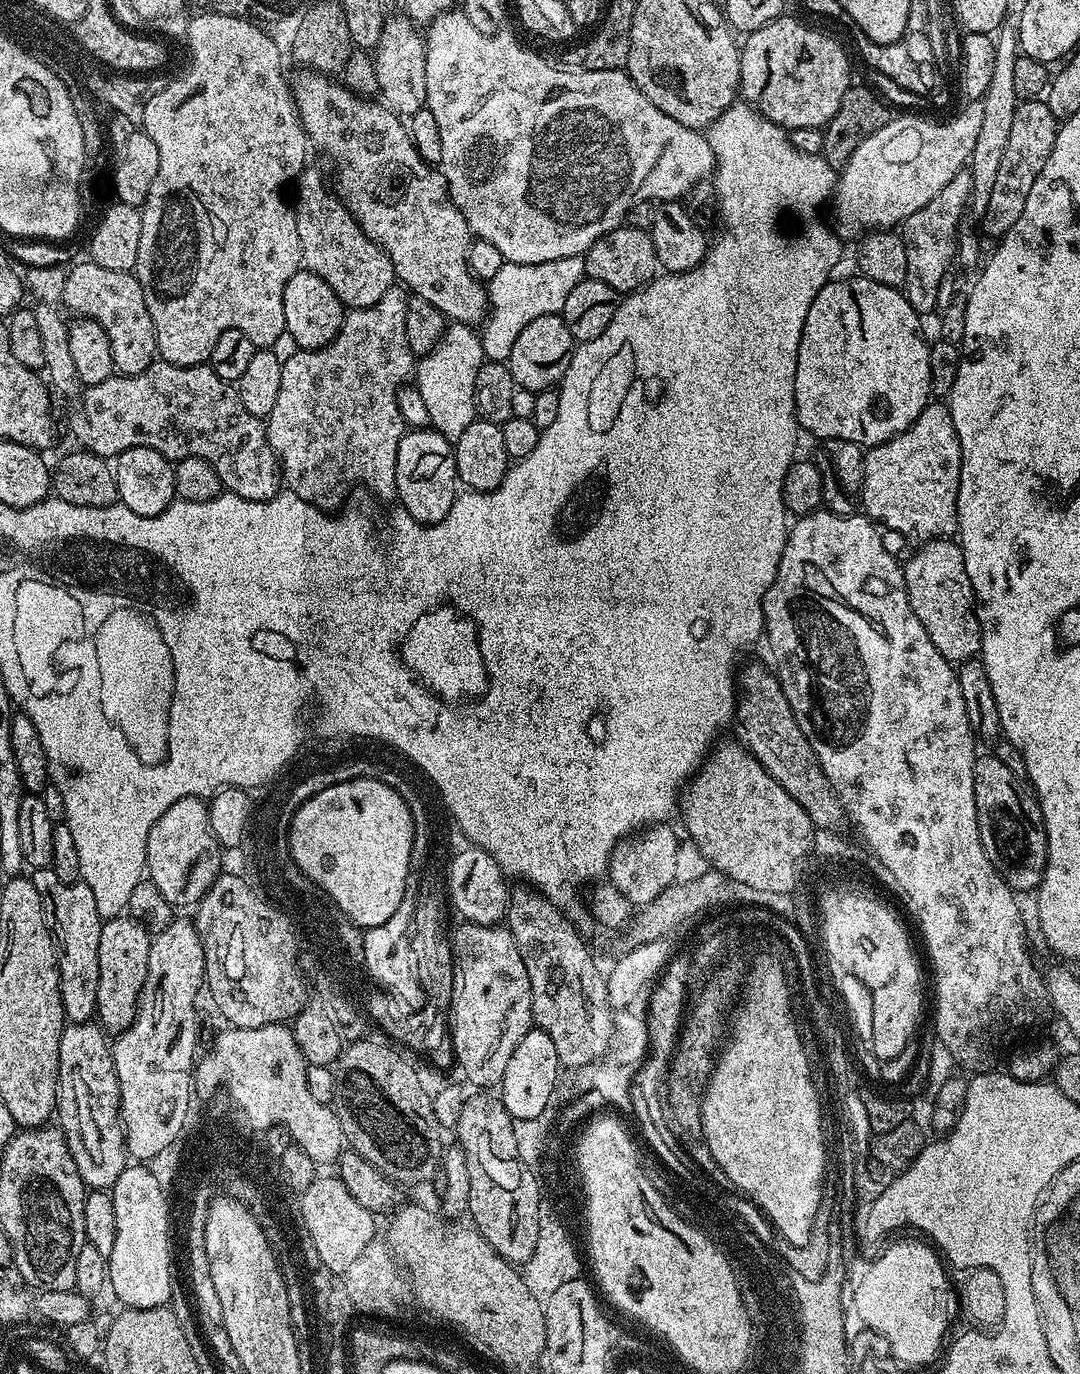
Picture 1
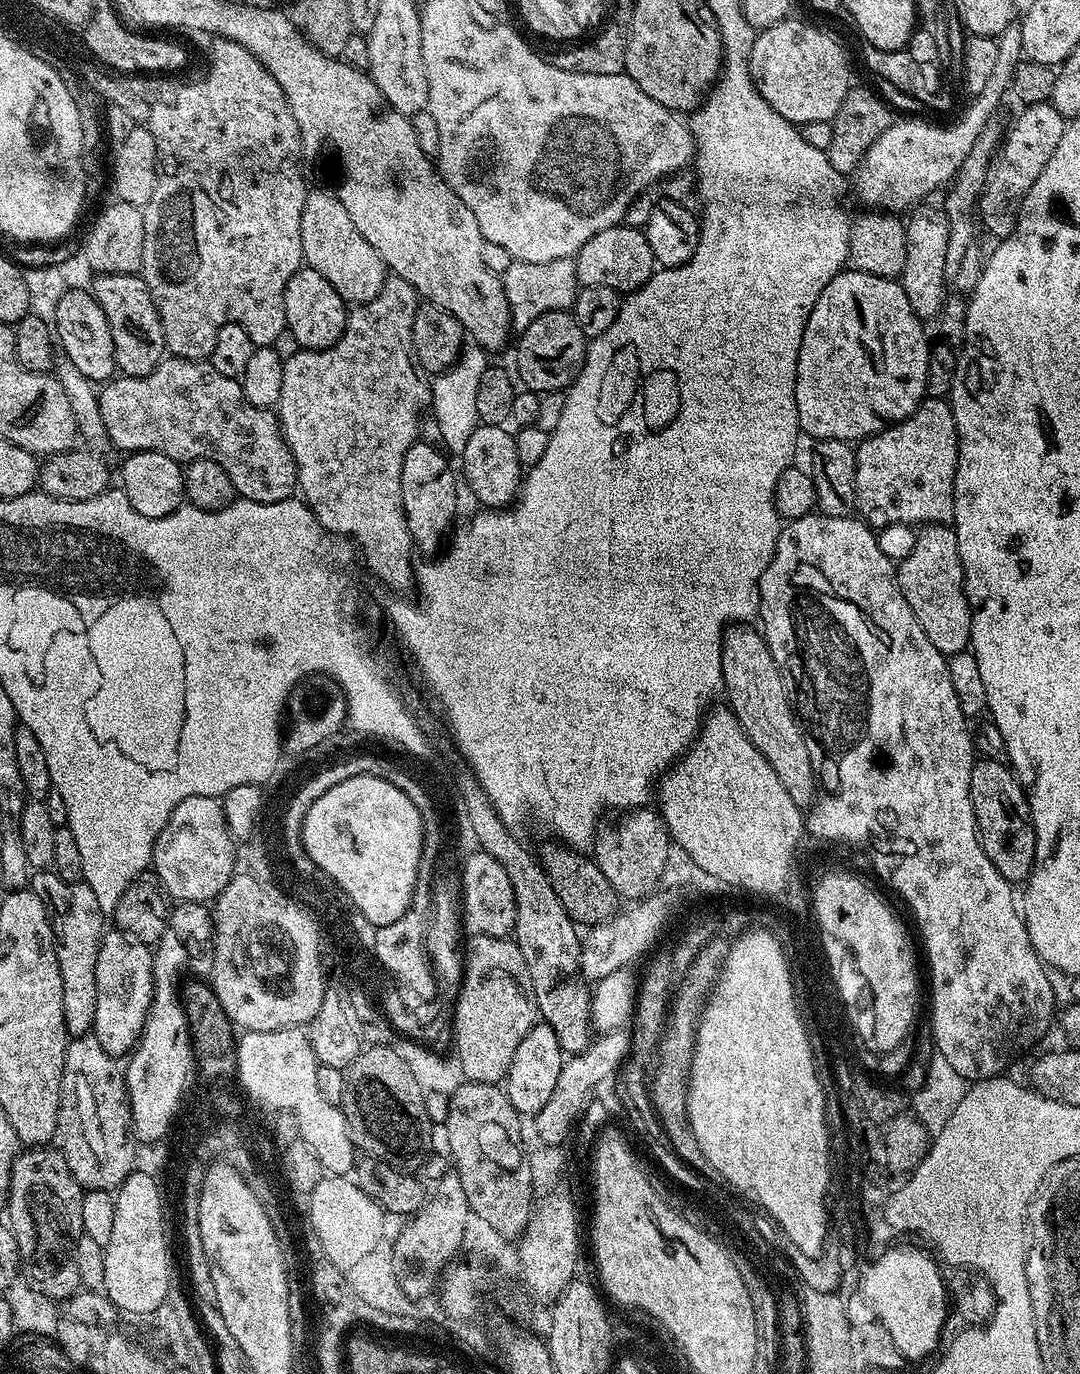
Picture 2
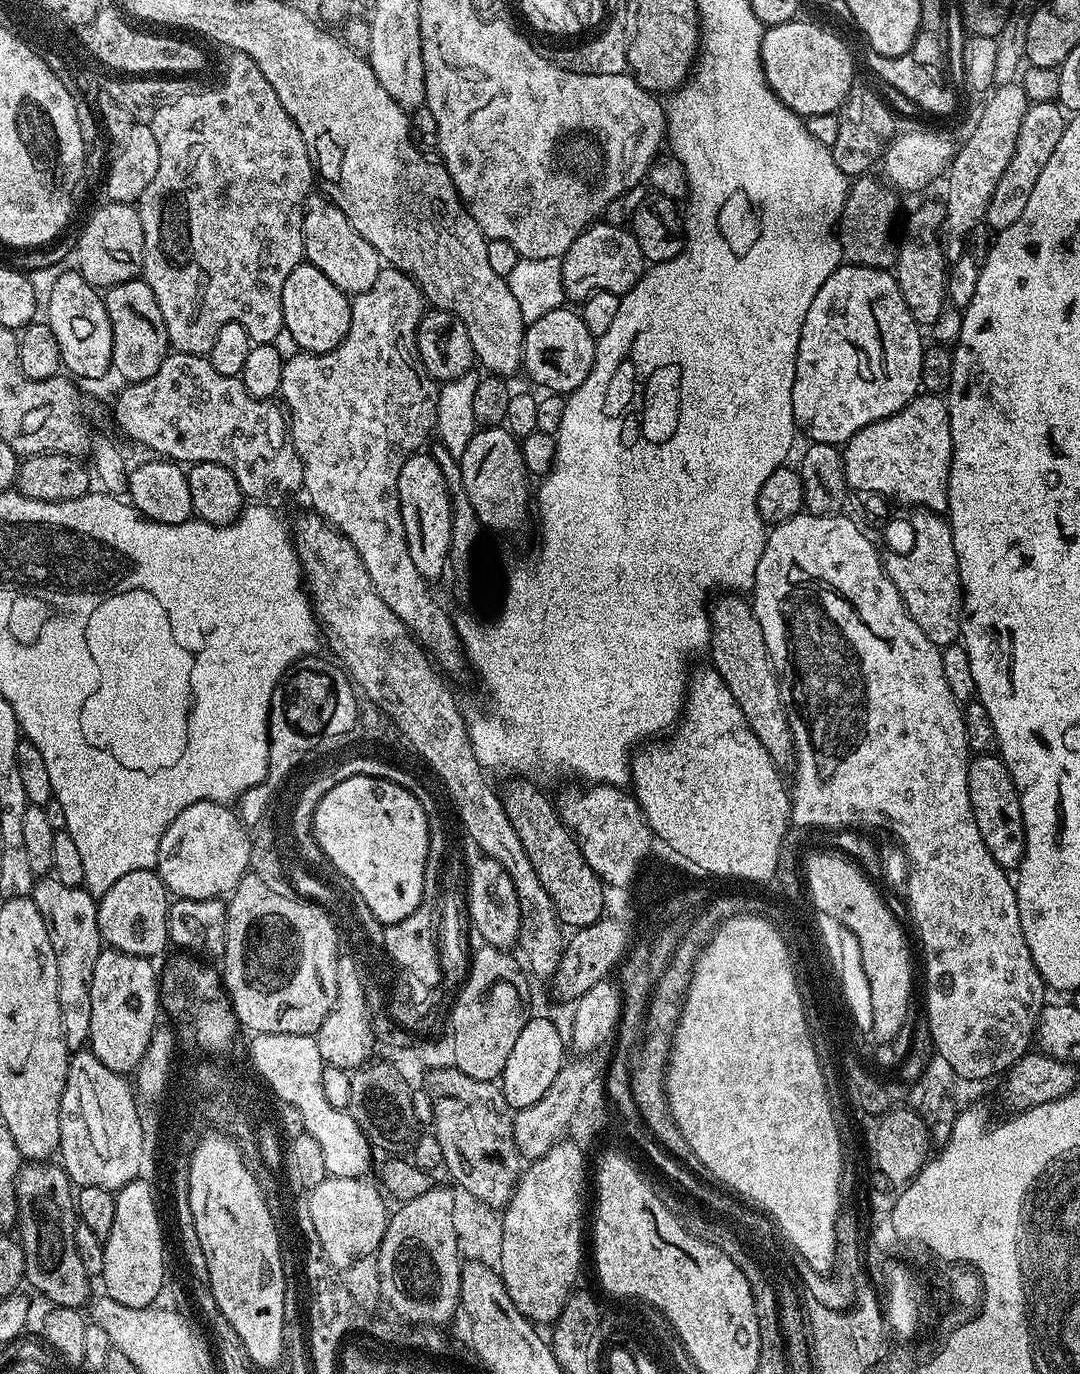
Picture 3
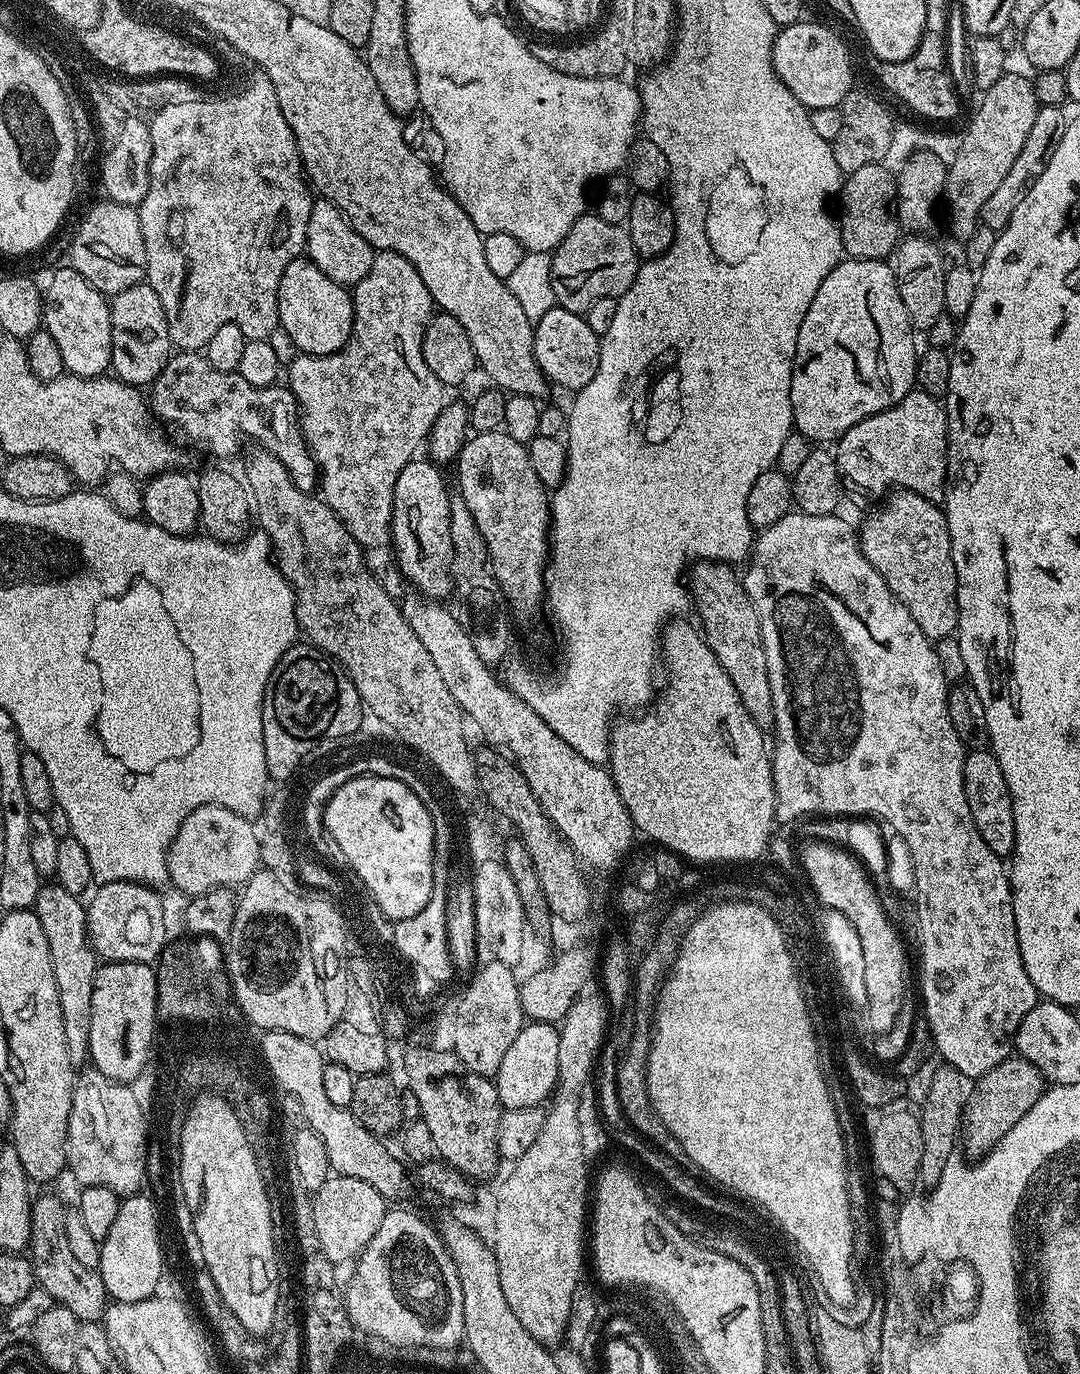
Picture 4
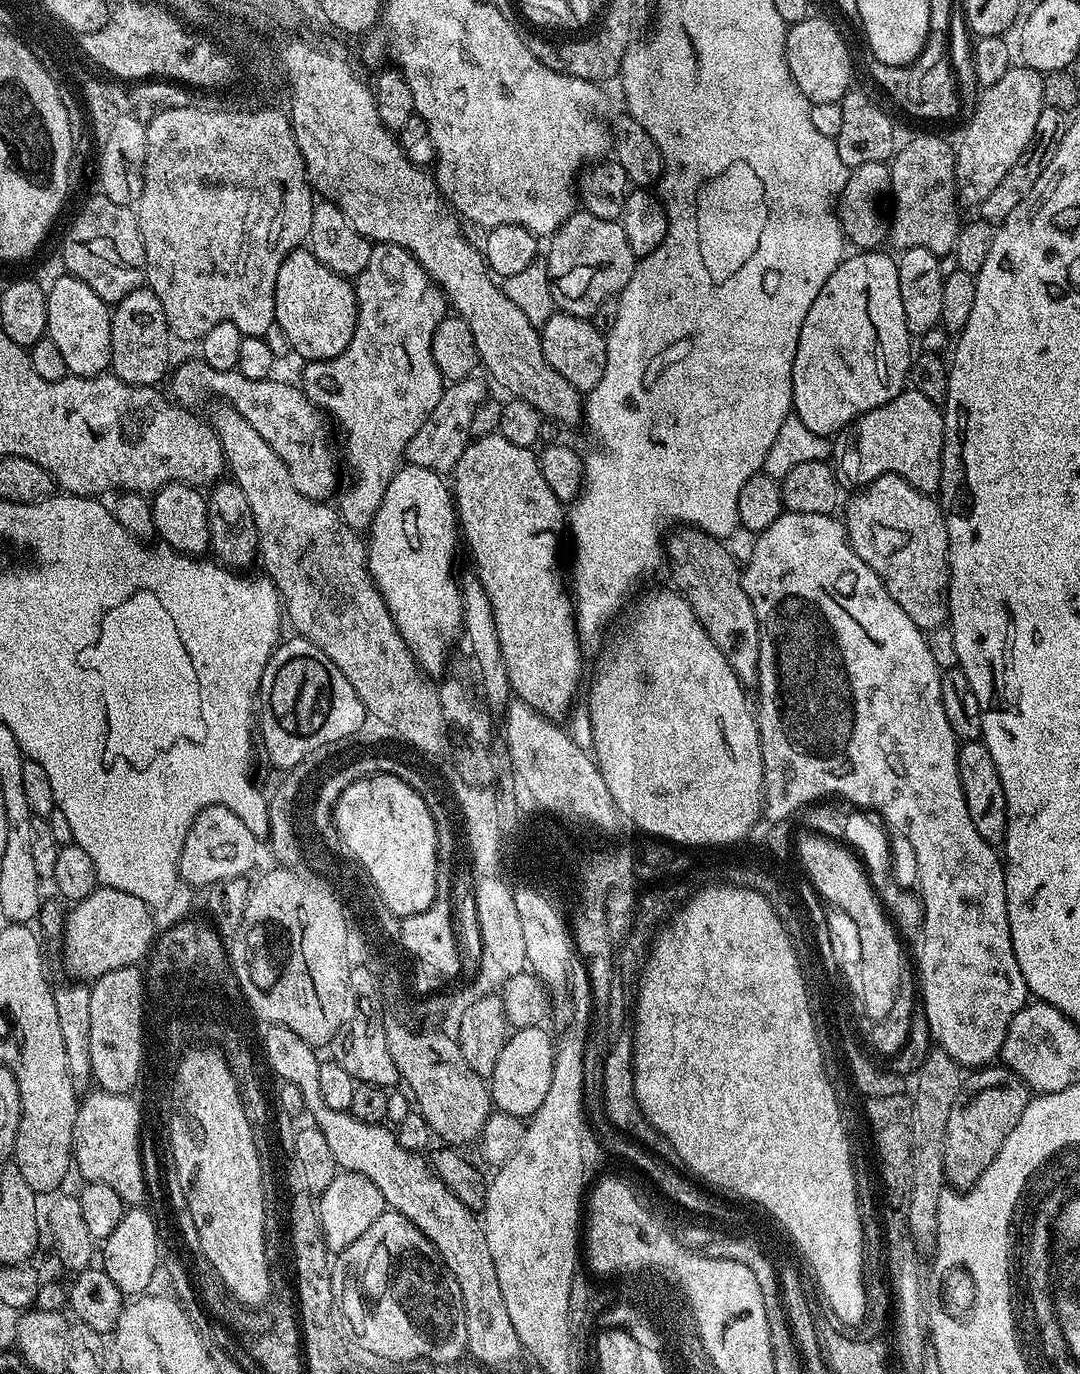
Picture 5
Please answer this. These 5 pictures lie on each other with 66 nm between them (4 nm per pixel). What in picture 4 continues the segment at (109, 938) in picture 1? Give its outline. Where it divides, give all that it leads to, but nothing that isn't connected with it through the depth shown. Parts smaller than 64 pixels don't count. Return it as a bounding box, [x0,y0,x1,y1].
[88,960,158,1085]

